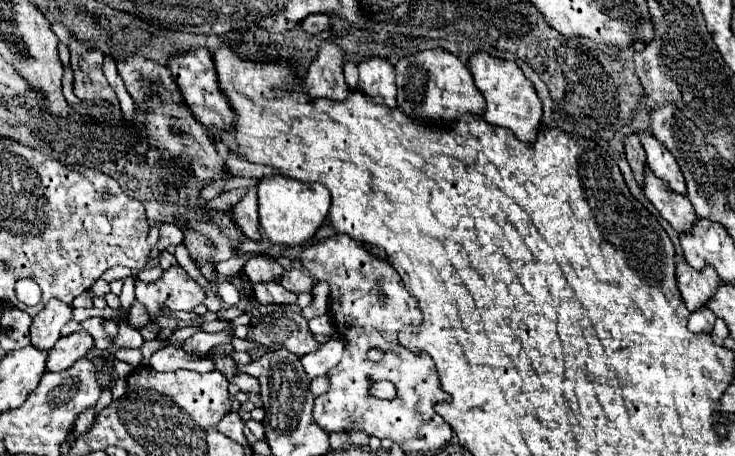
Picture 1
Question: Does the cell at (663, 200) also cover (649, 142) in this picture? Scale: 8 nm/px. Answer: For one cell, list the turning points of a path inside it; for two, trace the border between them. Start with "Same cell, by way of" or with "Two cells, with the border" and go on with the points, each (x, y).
Two cells, with the border (646, 163), (648, 163), (651, 171), (659, 179), (667, 182), (671, 191), (686, 195)

